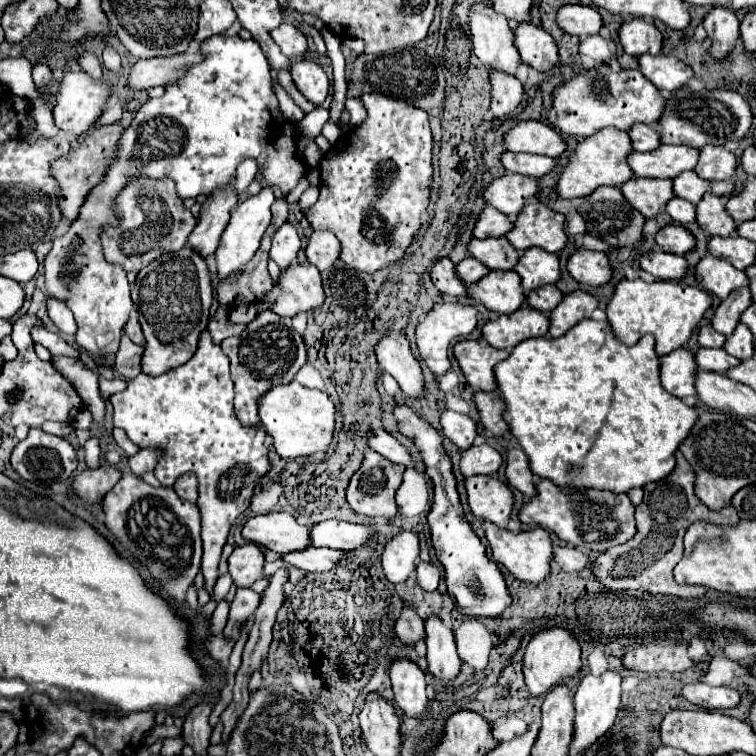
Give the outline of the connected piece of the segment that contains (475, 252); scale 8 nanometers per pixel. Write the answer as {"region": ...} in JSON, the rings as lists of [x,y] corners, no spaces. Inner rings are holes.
{"region":[[[506,237],[472,239],[468,243],[468,253],[488,265],[488,269],[512,269],[520,257]]]}

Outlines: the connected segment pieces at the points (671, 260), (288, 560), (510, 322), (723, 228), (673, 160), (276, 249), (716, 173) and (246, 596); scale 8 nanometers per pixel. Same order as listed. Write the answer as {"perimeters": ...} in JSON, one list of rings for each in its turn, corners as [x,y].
{"perimeters":[[[[652,249],[640,257],[640,269],[654,275],[656,279],[680,279],[686,273],[686,259]]],[[[308,547],[308,549],[302,549],[300,553],[288,553],[288,555],[284,555],[282,561],[286,565],[292,565],[292,567],[298,567],[298,569],[304,569],[304,571],[324,573],[324,571],[330,571],[342,555],[344,555],[344,551]]],[[[520,307],[512,315],[500,315],[482,327],[482,337],[496,349],[512,349],[516,343],[548,333],[548,315],[532,307]]],[[[706,193],[696,205],[696,223],[700,225],[702,231],[710,235],[720,235],[720,237],[728,237],[730,233],[736,231],[736,225],[738,225],[726,213],[724,199],[712,193]]],[[[660,145],[652,153],[632,151],[628,165],[636,177],[676,177],[682,171],[694,169],[698,161],[698,149],[686,145]]],[[[286,221],[272,237],[272,249],[270,249],[270,257],[278,263],[280,269],[286,269],[290,263],[296,261],[300,249],[300,237],[296,233],[296,227]]],[[[704,145],[704,149],[700,149],[700,161],[694,169],[694,173],[702,179],[732,179],[734,169],[736,169],[736,157],[718,145]]],[[[238,589],[234,601],[230,603],[230,615],[228,615],[228,623],[224,627],[224,637],[232,639],[232,631],[236,625],[244,625],[250,615],[256,611],[256,607],[260,605],[260,595],[254,593],[252,589]]]]}

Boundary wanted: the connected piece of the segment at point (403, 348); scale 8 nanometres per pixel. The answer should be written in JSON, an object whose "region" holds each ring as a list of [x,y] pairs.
{"region":[[[388,331],[376,343],[376,357],[380,367],[390,373],[408,397],[420,397],[424,379],[420,363],[414,359],[408,339],[400,331]]]}

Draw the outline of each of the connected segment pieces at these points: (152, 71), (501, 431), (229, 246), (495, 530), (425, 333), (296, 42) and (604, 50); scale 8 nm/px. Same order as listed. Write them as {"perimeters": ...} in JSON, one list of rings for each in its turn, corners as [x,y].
{"perimeters":[[[[182,53],[174,57],[154,57],[146,61],[136,61],[128,75],[128,89],[142,91],[156,85],[168,85],[176,81],[176,77],[180,77],[180,73],[188,65],[194,65],[200,59],[200,53]]],[[[476,391],[474,403],[484,429],[496,437],[510,437],[508,425],[504,425],[504,401],[498,391]]],[[[262,189],[258,195],[254,197],[248,197],[246,201],[238,203],[232,213],[230,213],[230,223],[228,227],[224,229],[222,233],[222,239],[220,239],[220,245],[214,253],[214,259],[216,259],[216,267],[218,267],[218,279],[224,281],[226,277],[230,277],[232,273],[236,273],[236,269],[242,269],[252,257],[254,253],[258,251],[258,245],[260,245],[260,239],[266,231],[266,227],[270,225],[270,205],[274,203],[274,193],[272,189]]],[[[484,523],[484,533],[486,533],[486,539],[490,543],[490,549],[492,549],[492,557],[496,563],[504,565],[516,579],[520,581],[528,581],[528,583],[538,583],[542,581],[548,571],[550,571],[550,565],[548,561],[552,559],[552,541],[550,541],[550,535],[546,529],[530,529],[530,531],[520,531],[520,533],[512,533],[508,529],[500,529],[492,523]]],[[[442,303],[434,309],[430,309],[420,323],[416,325],[416,343],[418,343],[418,351],[424,359],[424,363],[428,365],[428,369],[436,375],[444,373],[450,369],[450,361],[448,361],[448,345],[452,341],[464,339],[472,333],[472,329],[476,327],[478,319],[476,319],[478,311],[472,305],[460,305],[460,303]]],[[[282,23],[280,27],[276,27],[274,31],[270,31],[272,39],[280,45],[282,53],[286,57],[292,57],[292,55],[302,55],[306,51],[306,37],[302,33],[298,33],[292,25],[288,23]]],[[[588,35],[580,41],[580,55],[588,55],[596,61],[606,61],[608,57],[614,57],[616,45],[612,39],[604,39],[600,35]]]]}

